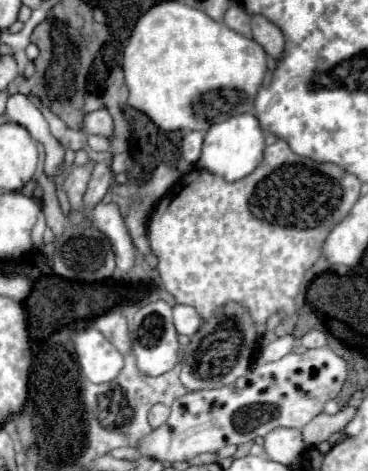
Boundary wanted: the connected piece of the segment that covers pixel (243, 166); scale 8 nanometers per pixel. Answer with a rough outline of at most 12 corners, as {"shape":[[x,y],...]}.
{"shape":[[251,113],[205,133],[197,167],[237,181],[263,159]]}

